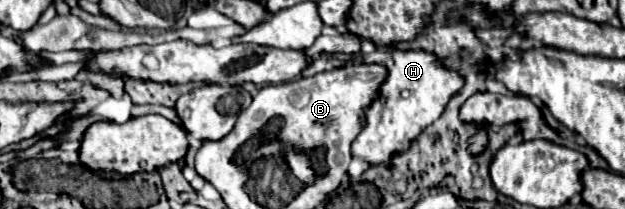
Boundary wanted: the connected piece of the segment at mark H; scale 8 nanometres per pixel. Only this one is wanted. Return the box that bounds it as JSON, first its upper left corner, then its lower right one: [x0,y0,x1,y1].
[321,46,463,165]

